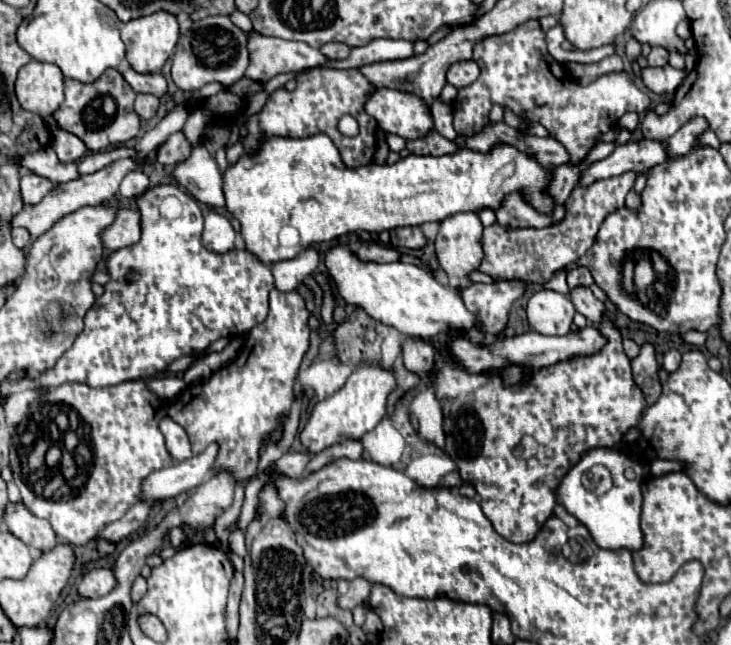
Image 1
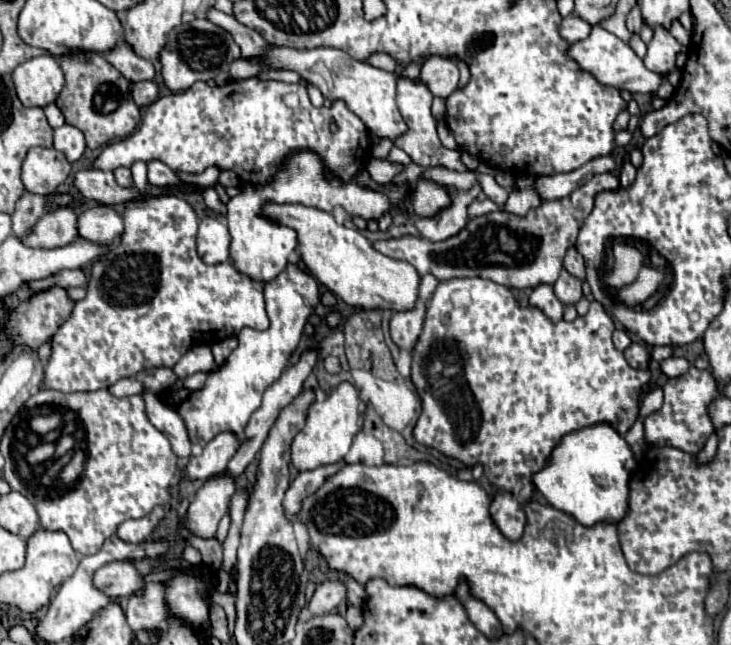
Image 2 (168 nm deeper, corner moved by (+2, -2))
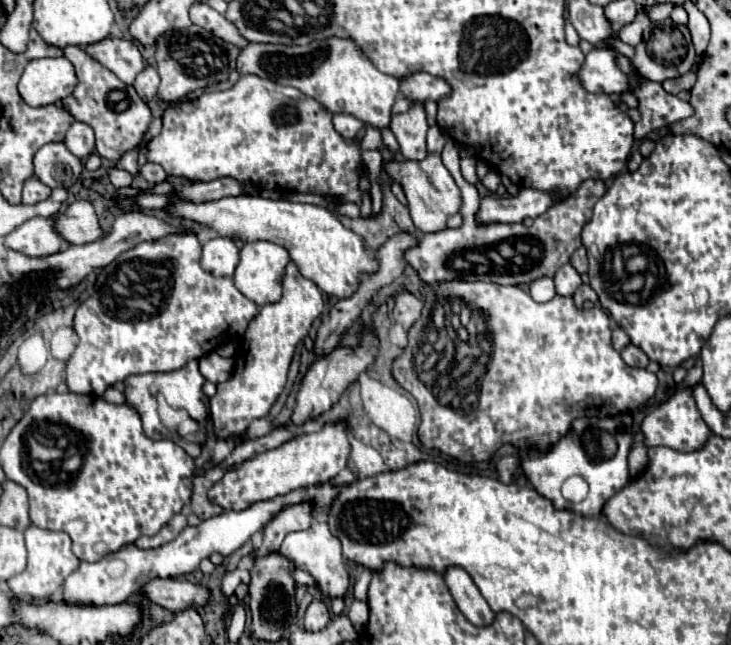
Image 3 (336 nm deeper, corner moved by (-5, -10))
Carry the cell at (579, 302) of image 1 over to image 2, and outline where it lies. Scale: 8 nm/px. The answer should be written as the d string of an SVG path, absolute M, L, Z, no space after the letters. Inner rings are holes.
M562 271L562 275L554 283L554 293L564 305L576 305L582 299L582 281Z

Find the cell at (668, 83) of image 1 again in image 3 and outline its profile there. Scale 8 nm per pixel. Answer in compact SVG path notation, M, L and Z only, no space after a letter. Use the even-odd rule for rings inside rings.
M593 49L585 55L579 69L581 85L591 93L625 93L629 91L629 79L615 65L615 53L607 49Z

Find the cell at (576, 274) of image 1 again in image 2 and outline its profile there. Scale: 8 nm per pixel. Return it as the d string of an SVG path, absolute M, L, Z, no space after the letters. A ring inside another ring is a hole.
M570 247L568 253L566 253L566 257L564 257L564 269L566 269L572 277L576 277L576 279L580 279L580 281L586 281L584 259L578 255L578 251L576 251L574 247Z

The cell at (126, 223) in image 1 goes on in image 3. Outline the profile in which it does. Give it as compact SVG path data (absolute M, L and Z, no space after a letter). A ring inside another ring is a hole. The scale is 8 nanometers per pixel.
M89 201L71 203L65 213L51 217L53 229L69 243L69 245L85 245L103 237L95 209Z

